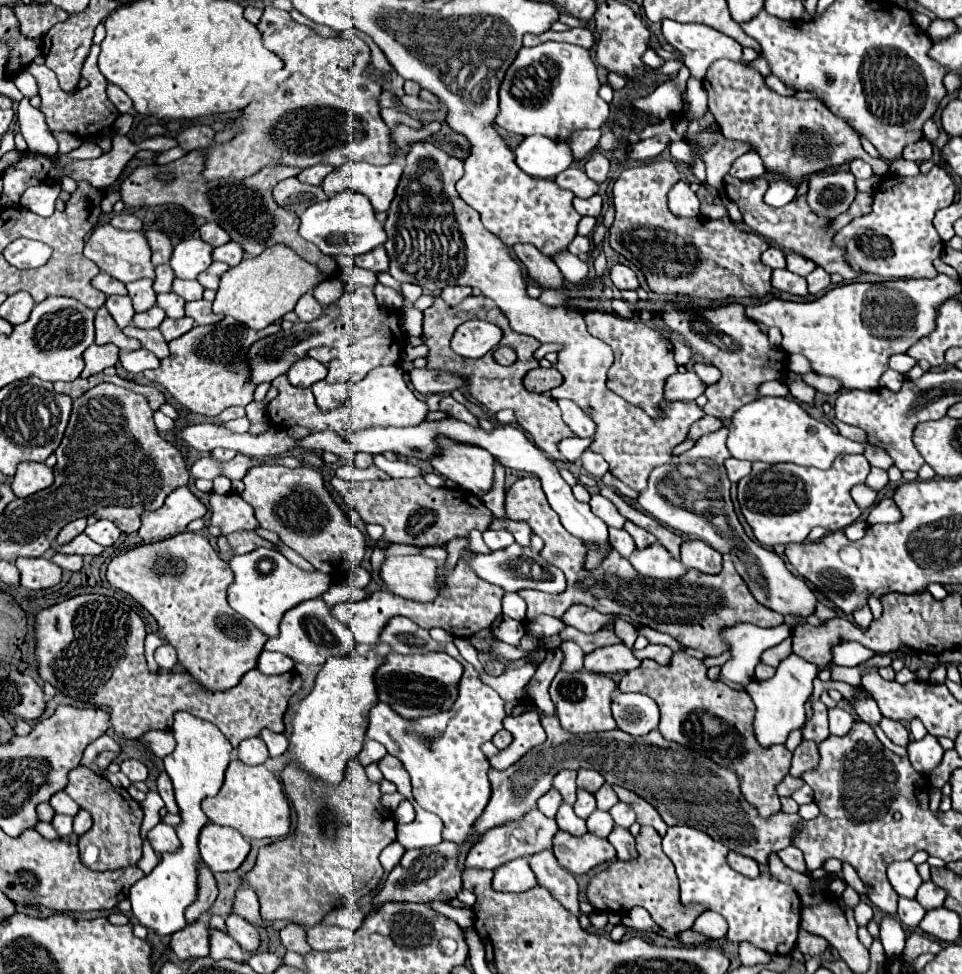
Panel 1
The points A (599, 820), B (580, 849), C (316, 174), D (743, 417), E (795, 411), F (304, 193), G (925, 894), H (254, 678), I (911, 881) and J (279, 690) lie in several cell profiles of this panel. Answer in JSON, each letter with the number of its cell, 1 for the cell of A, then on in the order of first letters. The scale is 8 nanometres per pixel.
{"A":1,"B":2,"C":3,"D":4,"E":4,"F":5,"G":6,"H":7,"I":8,"J":7}

